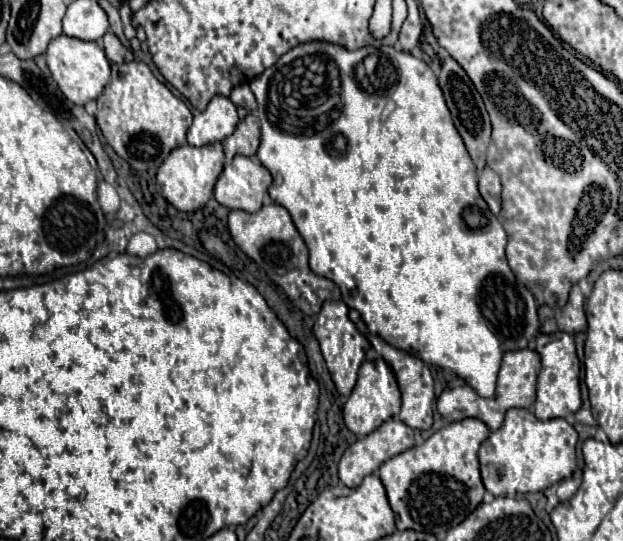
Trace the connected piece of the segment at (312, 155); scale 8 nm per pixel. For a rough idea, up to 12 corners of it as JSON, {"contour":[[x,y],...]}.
{"contour":[[298,44],[260,162],[372,334],[496,396],[538,304],[432,68]]}

